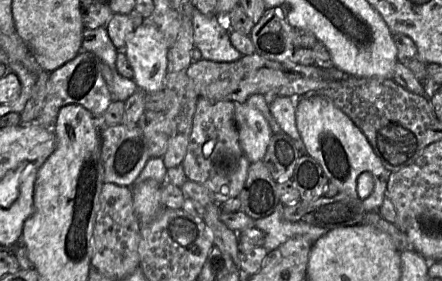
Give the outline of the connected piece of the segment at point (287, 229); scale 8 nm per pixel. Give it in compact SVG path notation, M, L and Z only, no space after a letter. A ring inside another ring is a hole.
M280 204L270 215L255 220L255 227L265 234L263 247L268 252L275 250L289 238L295 236L303 236L315 242L330 230L308 224L302 220L287 221L283 215L283 206L285 205Z

